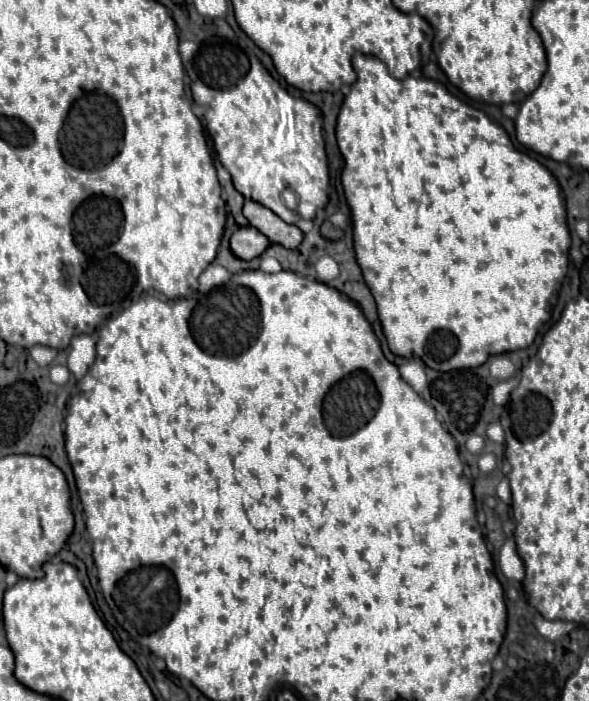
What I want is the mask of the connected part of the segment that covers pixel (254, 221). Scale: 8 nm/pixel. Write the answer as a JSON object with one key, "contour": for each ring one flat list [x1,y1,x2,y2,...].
{"contour":[[256,201,244,203,244,217,250,221,252,227,262,231,272,243,278,243,286,249,296,249,302,243,304,233,296,225,284,223,274,211,266,209]]}

